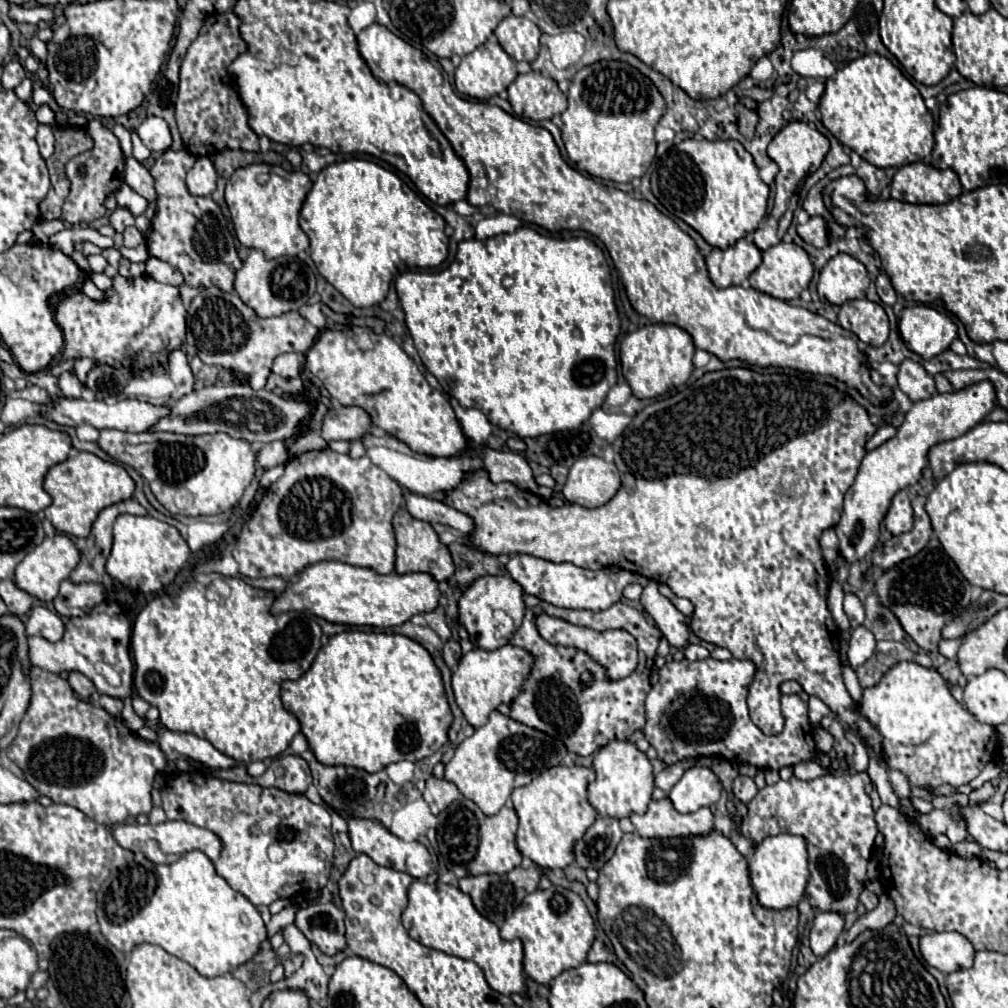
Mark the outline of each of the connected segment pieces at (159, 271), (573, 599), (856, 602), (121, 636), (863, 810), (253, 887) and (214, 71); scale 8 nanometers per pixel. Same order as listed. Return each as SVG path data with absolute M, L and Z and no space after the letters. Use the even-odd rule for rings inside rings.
M148 258L146 274L152 276L154 280L158 280L158 282L172 284L172 286L182 286L182 282L184 282L180 270L172 268L168 262L162 262L162 260L156 260L156 258Z
M516 554L510 558L510 562L506 564L510 576L524 588L526 594L534 594L544 602L550 602L554 606L560 608L572 608L572 610L592 610L592 612L602 612L608 610L612 604L616 604L622 598L622 590L624 586L638 582L638 574L632 572L622 572L622 574L614 574L608 568L602 570L586 570L586 568L578 568L574 564L556 564L556 562L548 562L530 554ZM610 584L614 584L614 590L610 592Z
M844 594L844 612L848 614L848 618L850 618L850 624L852 624L852 628L856 628L856 626L860 626L862 622L864 622L864 604L862 604L862 600L858 598L858 596L854 596L854 594Z
M110 600L104 604L96 604L96 608L92 608L92 612L88 612L88 616L70 618L62 640L56 644L52 644L40 636L30 636L28 638L30 660L34 666L44 668L54 674L82 672L86 678L90 678L94 682L94 686L98 688L100 694L124 700L124 698L132 696L132 676L134 676L134 662L130 656L130 632L132 632L132 628L130 628L126 610L122 608L122 604L116 604ZM98 662L110 664L120 674L122 686L108 684L108 680L96 670Z
M828 774L816 780L798 780L792 776L790 780L780 780L774 786L764 786L750 802L748 816L742 822L742 834L752 838L756 844L772 834L798 834L808 842L808 858L810 858L810 882L806 894L810 896L810 904L822 912L854 912L860 898L860 884L866 880L866 864L872 854L874 838L878 834L872 802L866 794L864 786L870 782L868 774Z
M182 772L164 786L162 808L168 820L186 820L220 836L224 848L220 858L214 862L216 872L256 906L270 906L278 898L294 898L304 890L318 892L328 882L334 860L330 810L326 806L312 804L304 794L290 794L280 788L264 788L258 784L238 784L200 772Z
M214 12L204 22L198 38L190 44L182 68L180 68L180 90L176 100L176 124L184 142L184 148L194 156L212 158L222 150L254 150L258 152L258 136L248 126L246 110L238 98L238 92L224 82L228 64L246 50L238 34L240 20L234 12Z

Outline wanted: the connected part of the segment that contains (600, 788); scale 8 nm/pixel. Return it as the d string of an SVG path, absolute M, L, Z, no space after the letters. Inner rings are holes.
M612 740L612 744L606 744L600 748L600 752L594 754L594 770L596 770L596 782L588 788L588 800L590 804L610 818L622 818L630 816L632 812L644 814L654 790L654 774L652 764L646 758L644 752L636 748L630 740Z

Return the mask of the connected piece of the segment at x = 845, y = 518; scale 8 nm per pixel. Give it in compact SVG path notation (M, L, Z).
M982 380L948 394L934 394L928 400L920 400L910 408L904 424L898 428L894 438L864 456L858 468L856 482L844 496L844 514L834 526L840 540L840 554L846 558L848 564L864 560L866 554L876 548L880 524L892 504L892 496L922 478L922 470L928 466L928 450L938 442L962 436L964 432L980 424L994 406L996 390L990 380Z

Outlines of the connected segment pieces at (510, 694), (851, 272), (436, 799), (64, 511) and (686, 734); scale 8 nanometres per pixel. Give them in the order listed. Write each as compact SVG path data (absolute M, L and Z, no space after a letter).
M506 644L492 652L474 648L468 654L464 654L460 658L458 668L452 674L452 688L454 688L456 702L464 712L466 720L474 728L480 728L488 722L492 710L496 710L504 702L510 704L520 694L520 688L528 678L528 672L532 672L532 664L534 664L534 656L528 650L512 644Z
M836 254L832 260L828 260L828 264L822 268L820 272L820 280L818 280L818 296L830 304L844 304L846 300L856 300L856 298L864 298L866 296L866 288L870 284L868 272L864 268L862 262L858 262L856 258L848 256L848 254Z
M430 776L426 780L426 790L424 790L424 800L428 802L432 814L442 812L448 804L452 804L456 798L460 798L460 790L456 784L444 778L434 778Z
M80 452L78 456L50 468L44 480L44 488L52 496L52 504L44 510L46 518L54 524L58 532L84 538L90 534L100 510L132 498L136 484L120 464L102 460L90 452Z
M670 660L660 668L660 680L652 686L646 698L646 726L644 734L656 748L658 758L674 764L690 756L720 756L730 762L748 762L764 770L780 770L802 760L818 760L830 766L828 754L818 754L808 720L808 704L792 694L782 694L780 706L784 716L784 730L778 736L766 736L752 724L746 698L748 686L756 676L756 666L750 660Z

